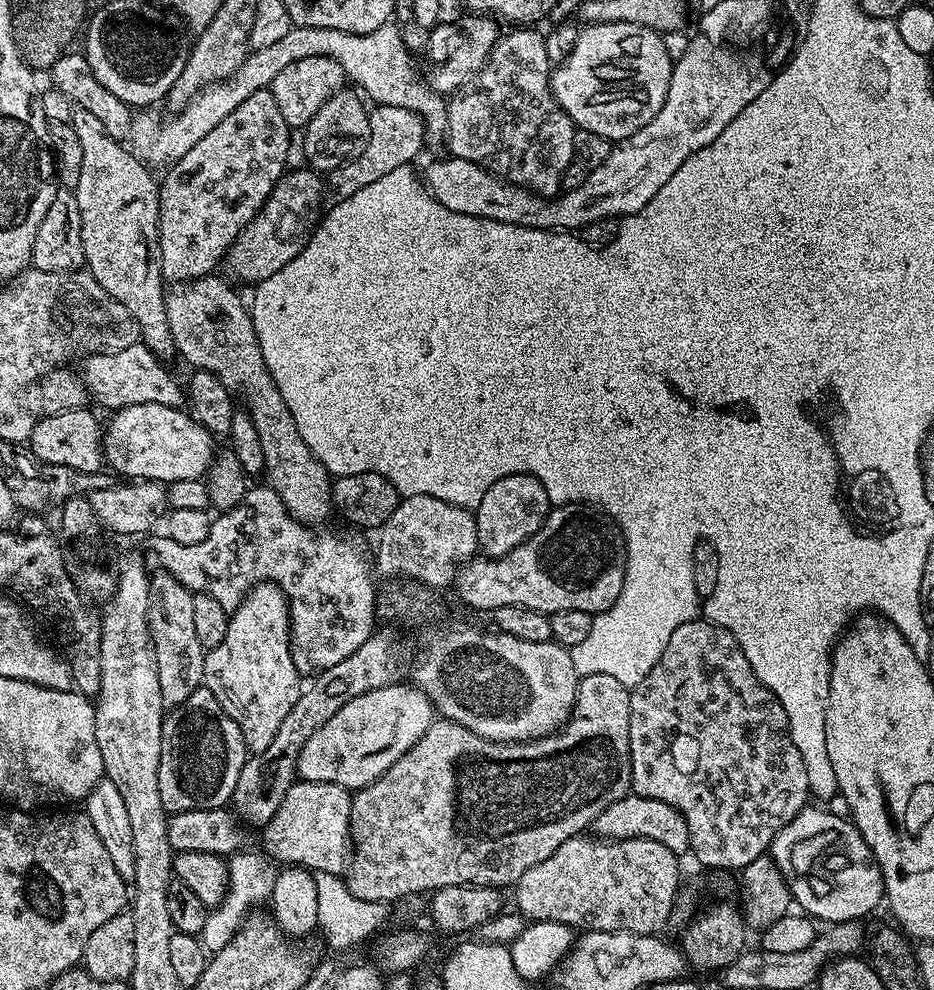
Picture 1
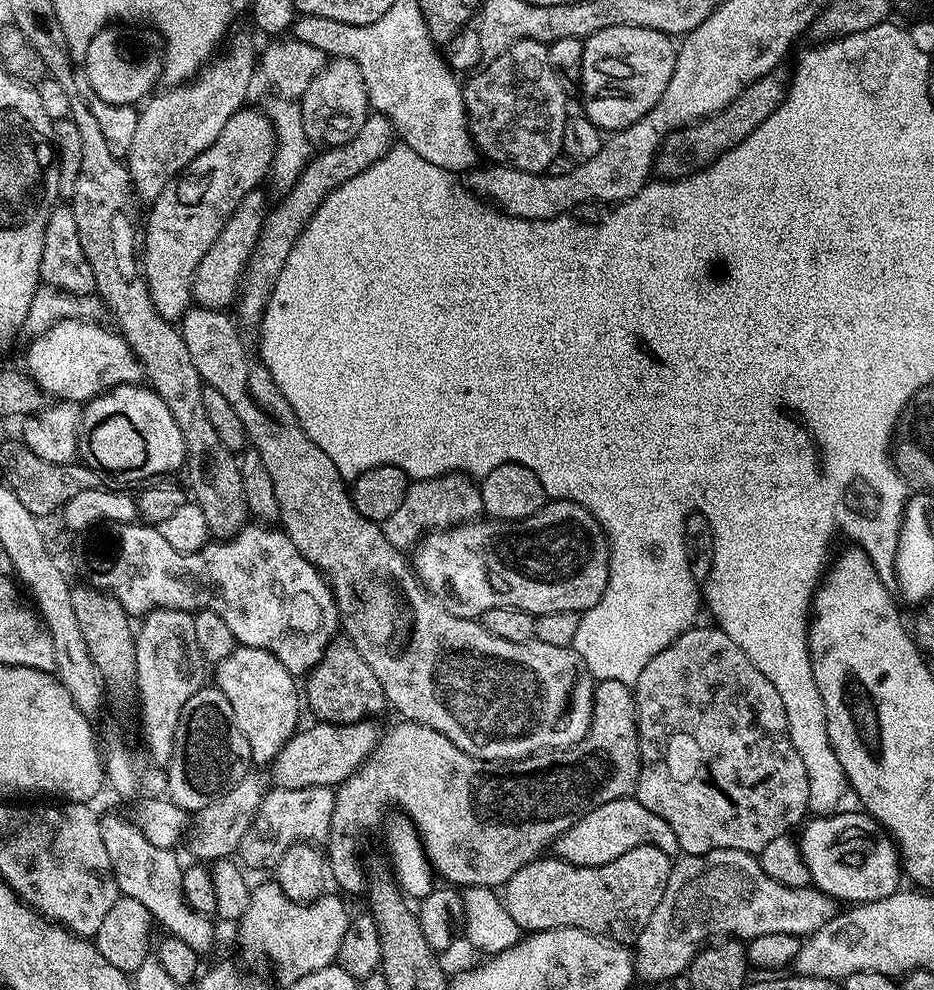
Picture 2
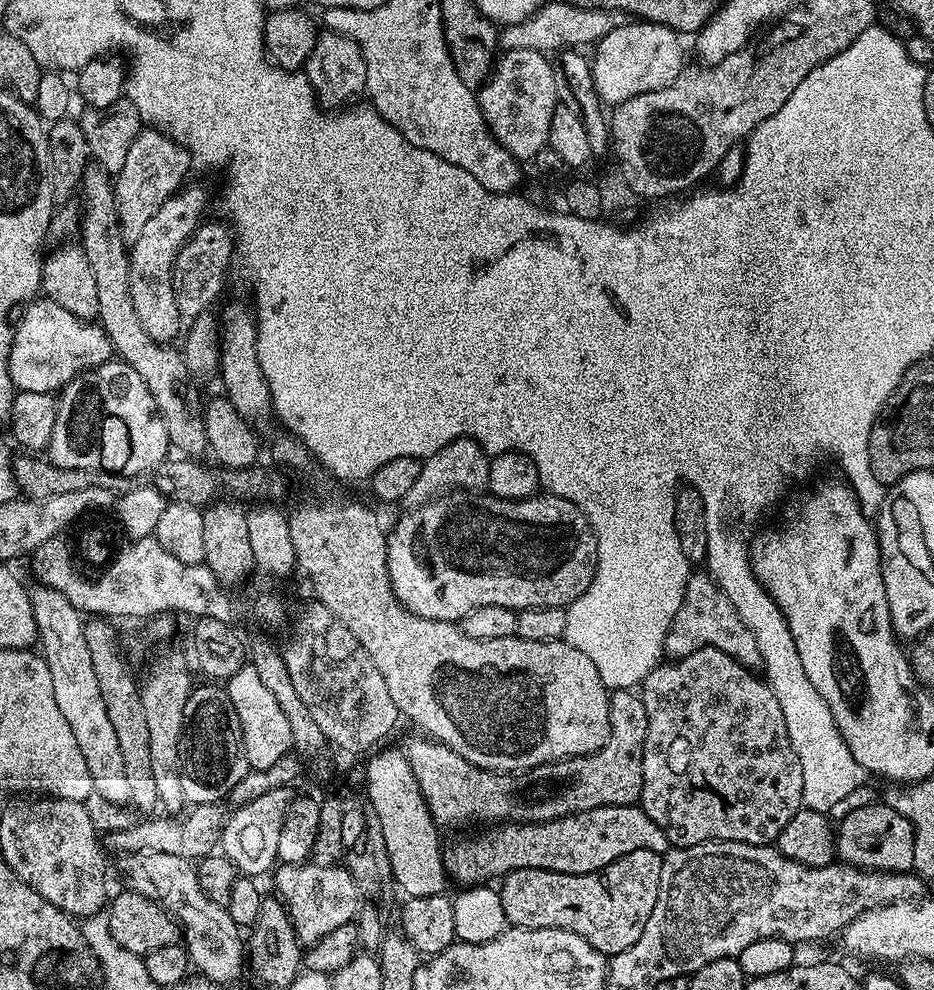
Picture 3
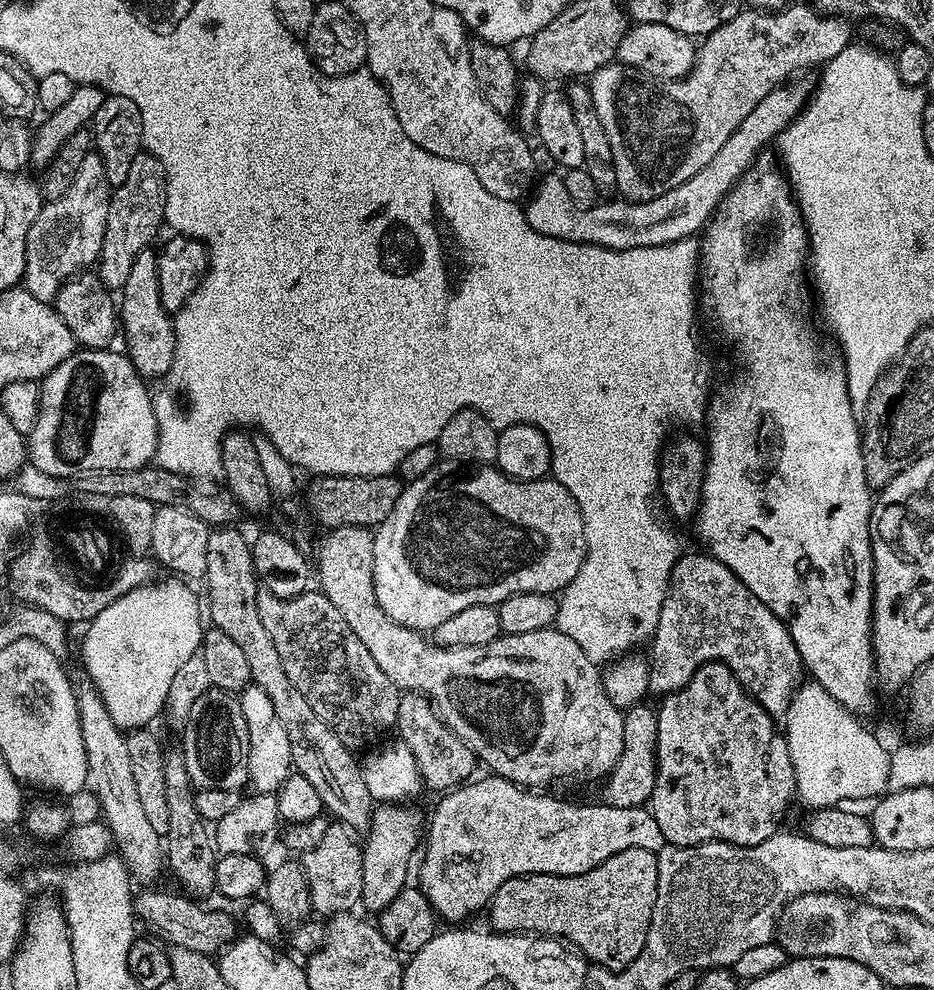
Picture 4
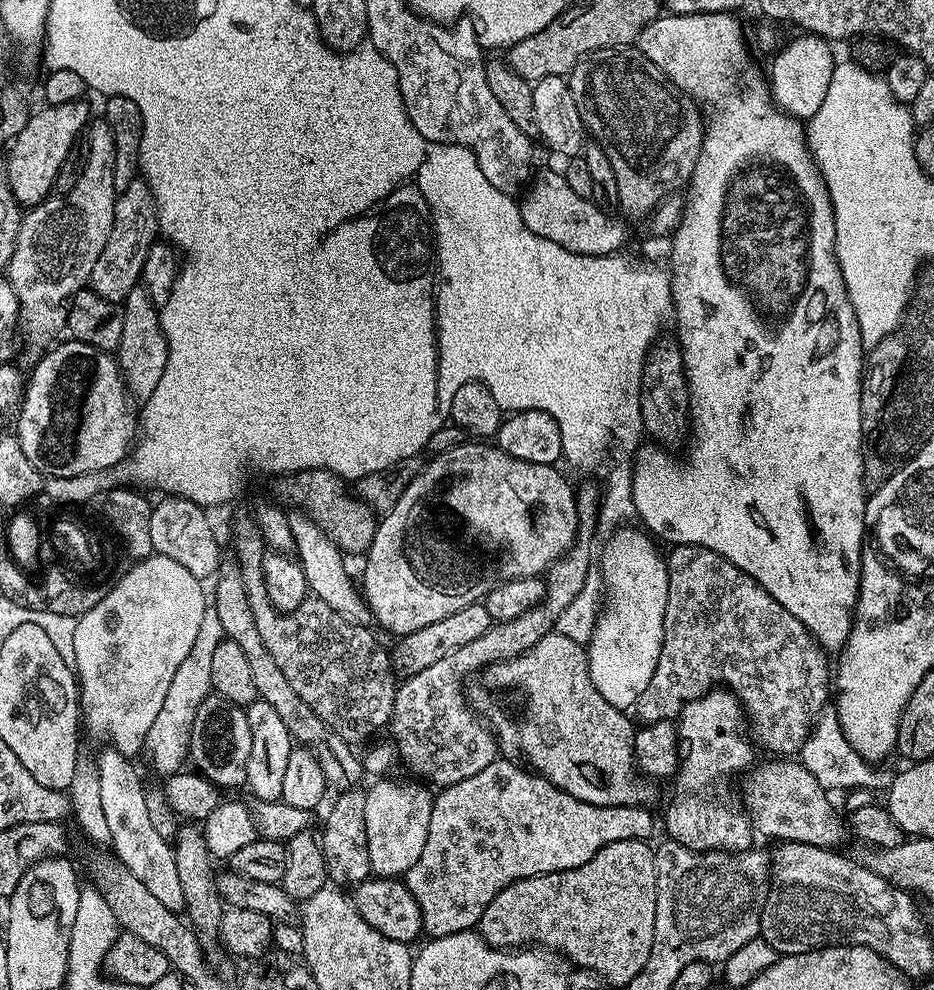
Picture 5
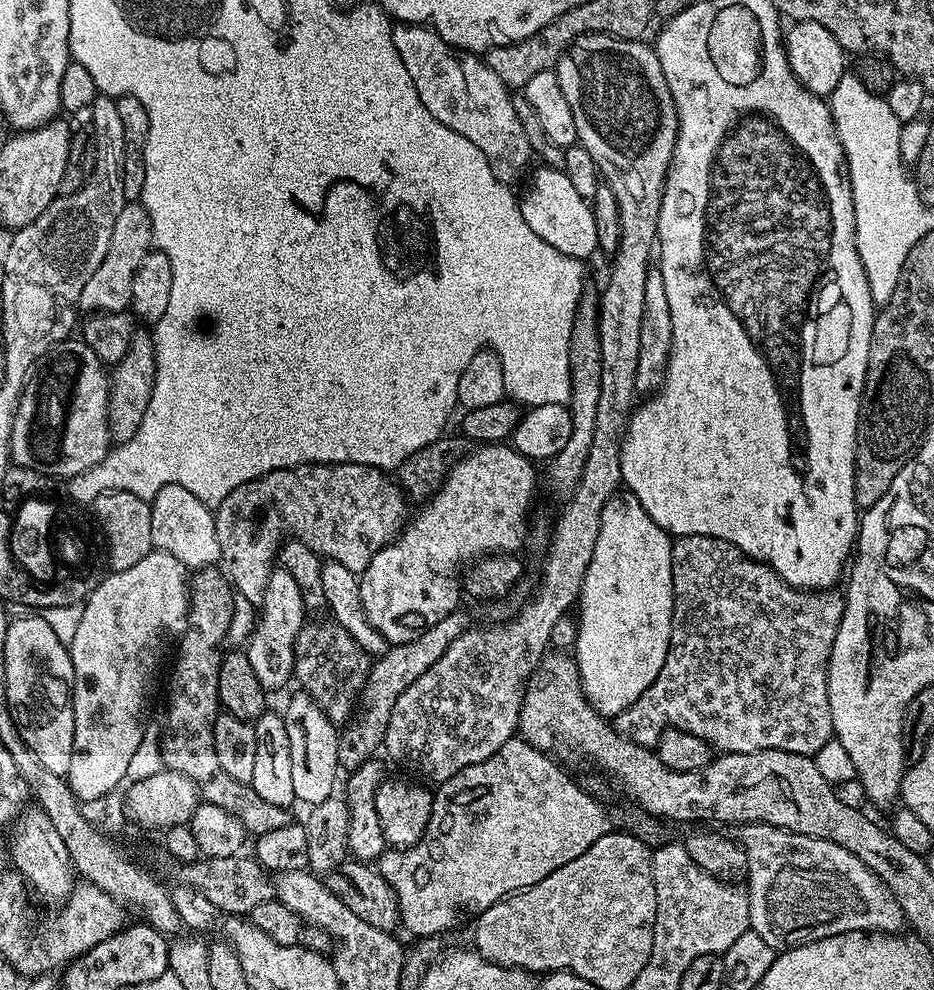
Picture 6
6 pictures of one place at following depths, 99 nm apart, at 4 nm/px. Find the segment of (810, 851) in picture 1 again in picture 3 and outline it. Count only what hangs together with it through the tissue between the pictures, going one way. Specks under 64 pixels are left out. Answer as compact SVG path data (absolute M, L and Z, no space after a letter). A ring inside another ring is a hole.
M875 802L855 810L835 829L836 851L839 859L854 868L873 872L907 873L912 868L916 833L911 821L898 810L883 802Z

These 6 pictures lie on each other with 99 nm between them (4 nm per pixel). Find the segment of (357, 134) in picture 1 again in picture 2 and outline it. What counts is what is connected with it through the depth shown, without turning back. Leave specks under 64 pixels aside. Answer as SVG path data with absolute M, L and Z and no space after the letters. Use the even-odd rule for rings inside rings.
M341 56L325 63L298 103L309 141L318 146L336 147L355 139L370 114L366 82L362 82L362 70L358 70L358 66L350 58Z

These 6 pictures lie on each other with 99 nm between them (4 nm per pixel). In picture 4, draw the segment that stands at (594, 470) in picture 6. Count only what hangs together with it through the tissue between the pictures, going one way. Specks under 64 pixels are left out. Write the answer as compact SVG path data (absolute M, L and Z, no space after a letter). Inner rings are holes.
M792 2L787 8L779 10L741 10L737 16L730 18L730 22L726 22L721 28L714 30L712 35L703 41L702 55L692 65L692 71L681 79L645 78L636 69L629 68L619 62L603 64L597 72L592 73L587 85L588 92L592 95L594 114L598 114L598 122L602 122L602 130L606 132L606 136L609 138L614 170L617 171L617 193L623 199L633 202L649 200L650 198L658 198L658 194L662 194L666 190L674 190L674 186L682 186L682 182L686 182L686 178L694 178L694 174L698 174L698 170L702 170L702 166L706 166L706 162L710 162L710 158L714 158L714 154L718 154L718 150L722 150L726 138L730 138L730 134L734 134L734 130L738 130L738 126L742 126L742 122L759 106L762 98L766 98L774 89L781 87L789 78L795 77L792 75L799 68L804 68L807 64L823 66L838 54L842 54L842 50L854 40L854 28L848 24L851 23L845 17L823 15L817 12L815 8L808 7L807 3L804 2L800 2L800 4ZM420 694L401 695L398 702L398 718L394 725L401 740L413 751L414 762L420 771L423 783L428 788L440 788L439 790L451 790L467 781L478 768L476 755L467 750L452 752L454 737L447 724L439 719L433 705Z

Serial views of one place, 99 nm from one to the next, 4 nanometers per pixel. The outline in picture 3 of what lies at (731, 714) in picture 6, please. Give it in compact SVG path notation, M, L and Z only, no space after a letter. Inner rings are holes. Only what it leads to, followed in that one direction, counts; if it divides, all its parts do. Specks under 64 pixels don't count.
M692 574L688 577L682 606L678 606L678 614L674 614L672 619L672 628L666 634L664 651L669 657L679 658L703 648L722 650L739 664L745 664L753 670L761 667L760 651L754 642L754 634L744 625L730 598L726 598L724 591L716 585L711 576Z

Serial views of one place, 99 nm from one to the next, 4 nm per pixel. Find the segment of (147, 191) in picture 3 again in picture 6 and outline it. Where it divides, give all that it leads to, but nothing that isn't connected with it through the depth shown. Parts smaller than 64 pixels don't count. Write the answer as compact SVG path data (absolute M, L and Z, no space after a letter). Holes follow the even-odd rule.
M126 202L122 214L114 221L114 231L110 233L110 246L106 246L106 258L102 258L98 270L90 274L90 282L82 286L78 305L84 314L98 312L123 312L131 305L130 289L134 286L134 273L142 263L142 258L153 247L150 214L140 202Z

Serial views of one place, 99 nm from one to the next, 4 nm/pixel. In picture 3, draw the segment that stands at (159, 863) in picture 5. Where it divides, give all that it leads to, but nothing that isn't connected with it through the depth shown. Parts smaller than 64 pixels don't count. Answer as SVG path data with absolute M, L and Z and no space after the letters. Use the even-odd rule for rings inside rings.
M36 586L36 589L31 589L30 595L38 648L46 666L50 666L50 679L54 681L54 702L58 702L58 710L62 710L62 718L66 718L70 730L74 730L78 750L82 750L82 758L86 758L92 791L102 795L108 802L127 805L130 789L122 767L122 749L118 747L114 726L106 715L102 690L98 690L98 674L94 674L94 661L90 659L90 650L86 646L85 617L58 590Z

